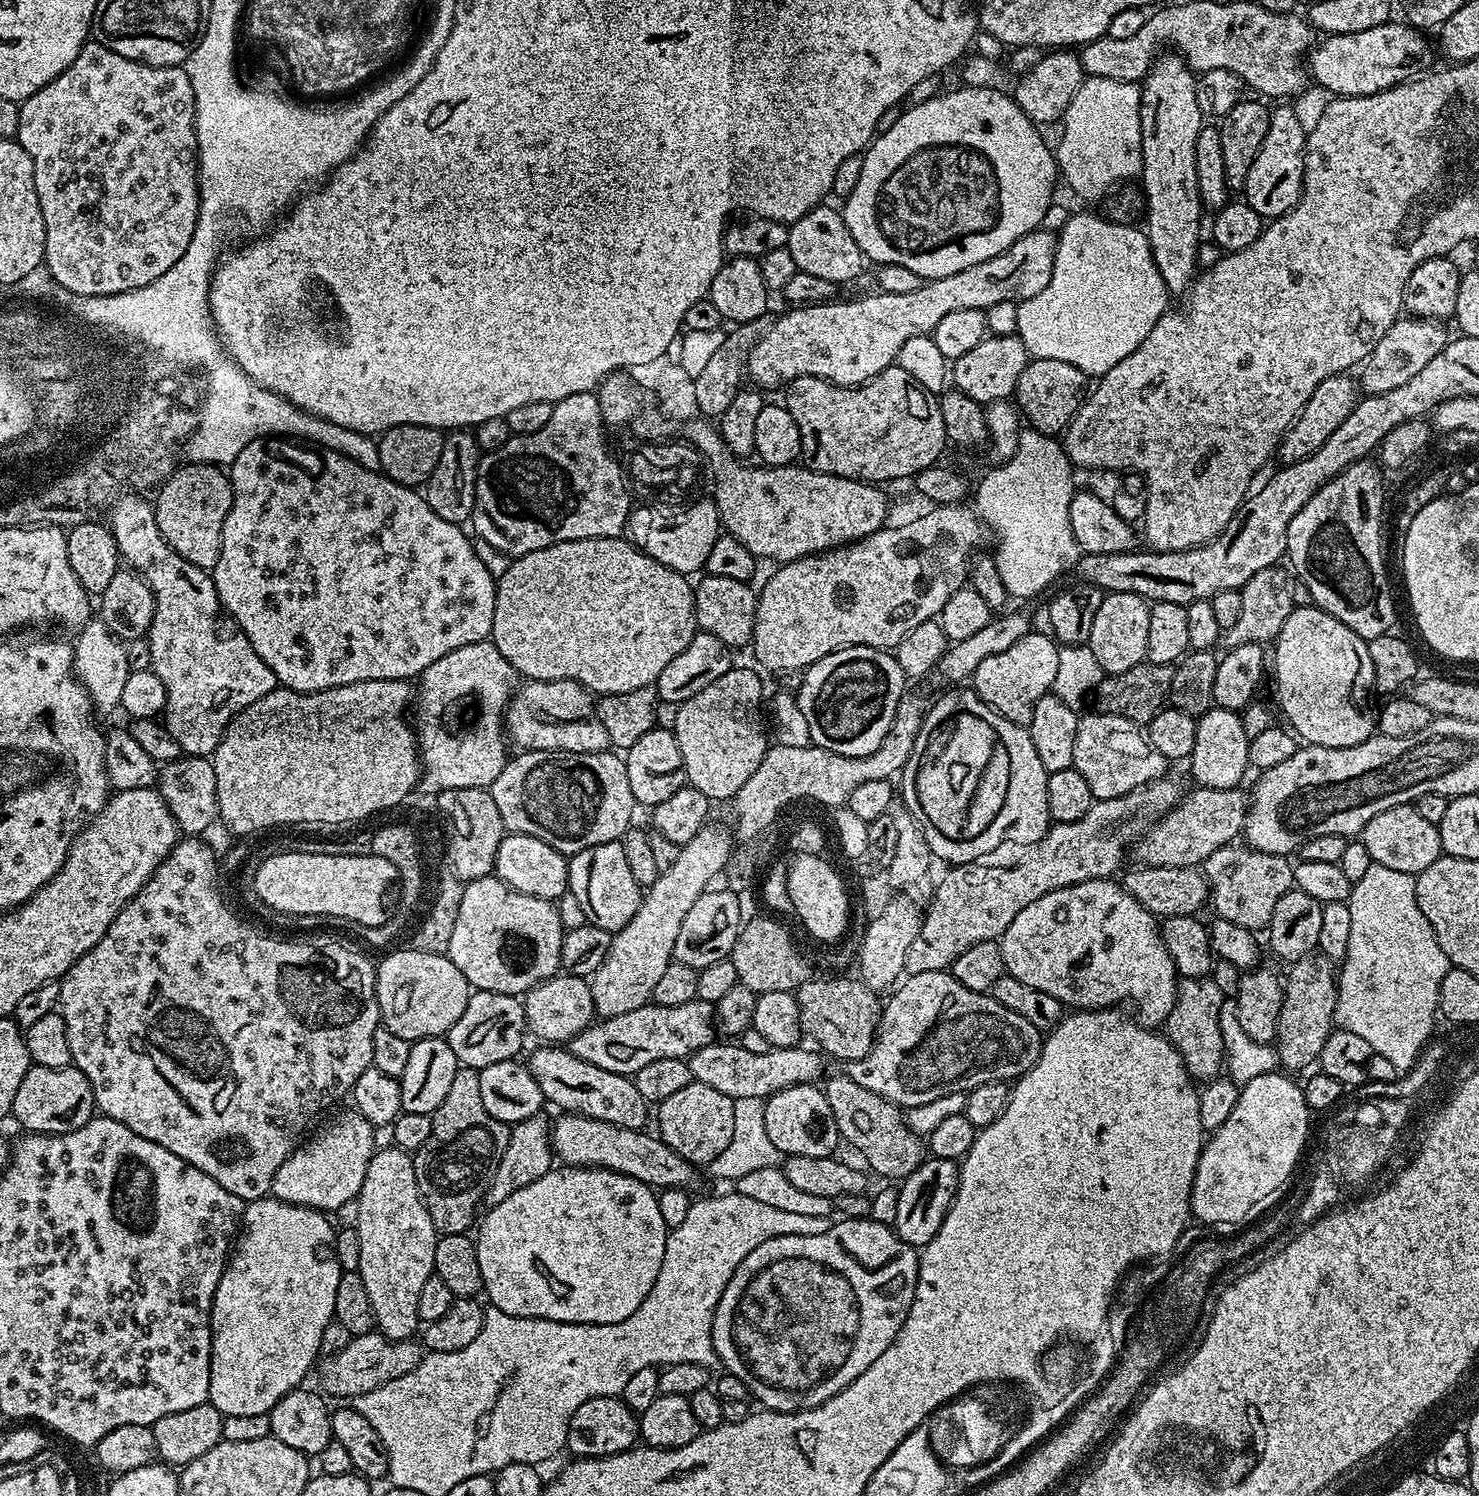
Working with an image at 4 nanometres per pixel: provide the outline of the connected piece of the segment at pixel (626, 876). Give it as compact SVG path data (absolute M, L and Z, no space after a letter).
M620 840L590 846L571 857L568 862L568 891L578 898L588 923L613 934L621 932L626 922L634 918L642 899L642 889L638 882L634 882L634 874L630 874L626 852L622 850Z

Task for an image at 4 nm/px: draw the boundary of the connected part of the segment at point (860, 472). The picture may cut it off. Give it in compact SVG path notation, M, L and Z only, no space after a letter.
M893 366L882 370L882 374L878 374L874 379L869 380L866 384L858 384L854 388L843 388L837 384L833 384L831 380L823 380L822 378L814 378L813 376L800 376L787 385L786 393L788 397L782 400L785 408L790 410L790 414L794 418L794 422L798 422L798 434L800 435L800 451L802 460L809 468L813 468L816 472L822 474L830 474L831 476L841 476L842 478L850 478L851 480L867 480L869 482L884 482L880 480L904 480L907 478L915 478L922 470L929 468L931 464L937 463L944 452L944 444L949 443L946 434L946 426L942 418L942 410L940 409L939 399L931 392L915 381L906 370Z

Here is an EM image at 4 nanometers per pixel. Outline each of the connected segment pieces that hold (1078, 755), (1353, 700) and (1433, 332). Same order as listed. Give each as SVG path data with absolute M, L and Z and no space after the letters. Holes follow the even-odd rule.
M1092 710L1089 716L1080 716L1078 722L1078 734L1074 734L1074 762L1072 767L1086 778L1086 786L1090 786L1090 794L1093 801L1109 800L1110 798L1122 798L1142 786L1146 786L1155 780L1165 779L1167 768L1170 768L1170 761L1154 746L1150 746L1147 735L1142 731L1141 725L1130 722L1126 718L1118 718L1109 712Z
M1313 604L1297 605L1287 616L1274 642L1276 686L1278 700L1289 727L1307 745L1323 748L1349 748L1369 739L1376 728L1376 714L1371 710L1370 696L1374 694L1374 670L1368 643L1345 623L1326 614Z
M1401 318L1382 334L1382 342L1374 346L1368 359L1359 369L1358 384L1367 395L1386 394L1403 386L1424 369L1434 357L1443 350L1450 339L1450 333L1443 328L1441 321L1436 318ZM1408 319L1408 320L1407 320ZM1365 388L1365 389L1364 389Z

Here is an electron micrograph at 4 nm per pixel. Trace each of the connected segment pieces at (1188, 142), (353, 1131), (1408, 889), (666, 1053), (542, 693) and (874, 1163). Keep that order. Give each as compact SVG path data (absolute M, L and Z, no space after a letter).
M1160 54L1155 57L1152 69L1140 84L1140 121L1142 122L1142 162L1140 176L1142 195L1146 205L1146 231L1152 247L1158 272L1166 282L1169 293L1187 293L1198 272L1197 258L1200 235L1200 215L1206 212L1205 205L1200 202L1198 190L1198 170L1194 166L1194 146L1198 142L1200 129L1205 127L1206 118L1202 110L1198 110L1198 94L1196 82L1198 76L1189 68L1183 56L1179 54Z
M349 1110L333 1124L318 1129L288 1155L282 1166L278 1166L271 1195L287 1204L319 1208L325 1214L335 1213L337 1208L360 1195L366 1166L378 1144L372 1132L375 1132L374 1125L355 1110Z
M1373 866L1370 870L1366 870L1366 874L1362 874L1362 878L1354 881L1351 895L1348 897L1346 903L1351 917L1350 940L1348 952L1342 961L1344 969L1340 968L1338 972L1338 1008L1339 1011L1344 1011L1343 1027L1349 1028L1354 1034L1359 1033L1367 1037L1368 1040L1372 1040L1372 1044L1376 1044L1376 1048L1380 1048L1381 1052L1384 1052L1388 1062L1400 1065L1414 1065L1420 1058L1420 1053L1423 1052L1429 1041L1433 1039L1431 1038L1432 1027L1435 1026L1436 1020L1438 1021L1440 987L1450 967L1442 946L1438 946L1438 938L1434 934L1430 922L1426 922L1426 914L1422 914L1422 910L1418 906L1416 876L1413 873L1403 872L1402 870L1390 870L1389 868Z
M694 999L682 1006L658 1006L649 1002L638 1006L638 1010L629 1010L626 1014L597 1019L587 1028L583 1028L574 1039L567 1041L566 1048L572 1052L574 1058L580 1058L582 1062L591 1062L601 1070L610 1070L614 1074L631 1078L649 1062L658 1062L662 1058L685 1059L702 1046L713 1043L717 1036L718 1025L714 1008L705 1000Z
M528 680L524 682L521 688L519 685L519 687L513 691L511 700L508 701L508 710L504 713L504 722L506 725L507 739L511 741L515 747L517 744L517 749L520 750L527 750L530 752L607 752L610 748L608 735L606 734L606 726L602 726L602 722L596 714L593 693L573 680Z
M847 1074L831 1076L825 1081L824 1093L830 1102L834 1122L840 1131L841 1141L853 1144L864 1155L863 1163L873 1173L885 1176L888 1182L903 1182L907 1176L914 1174L918 1166L926 1159L926 1144L921 1133L915 1132L908 1125L905 1113L886 1098L858 1086Z

